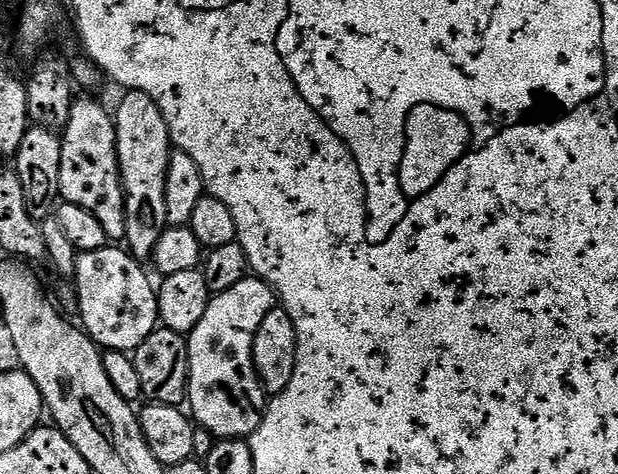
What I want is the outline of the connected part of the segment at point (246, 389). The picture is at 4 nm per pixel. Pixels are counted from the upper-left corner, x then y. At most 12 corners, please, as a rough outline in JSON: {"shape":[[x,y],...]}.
{"shape":[[267,280],[215,293],[187,333],[190,416],[251,438],[266,393],[254,334],[277,307]]}

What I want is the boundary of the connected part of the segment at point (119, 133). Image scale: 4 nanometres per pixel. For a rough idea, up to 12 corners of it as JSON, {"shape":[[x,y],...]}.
{"shape":[[145,92],[114,108],[127,251],[148,262],[166,218],[172,135]]}

